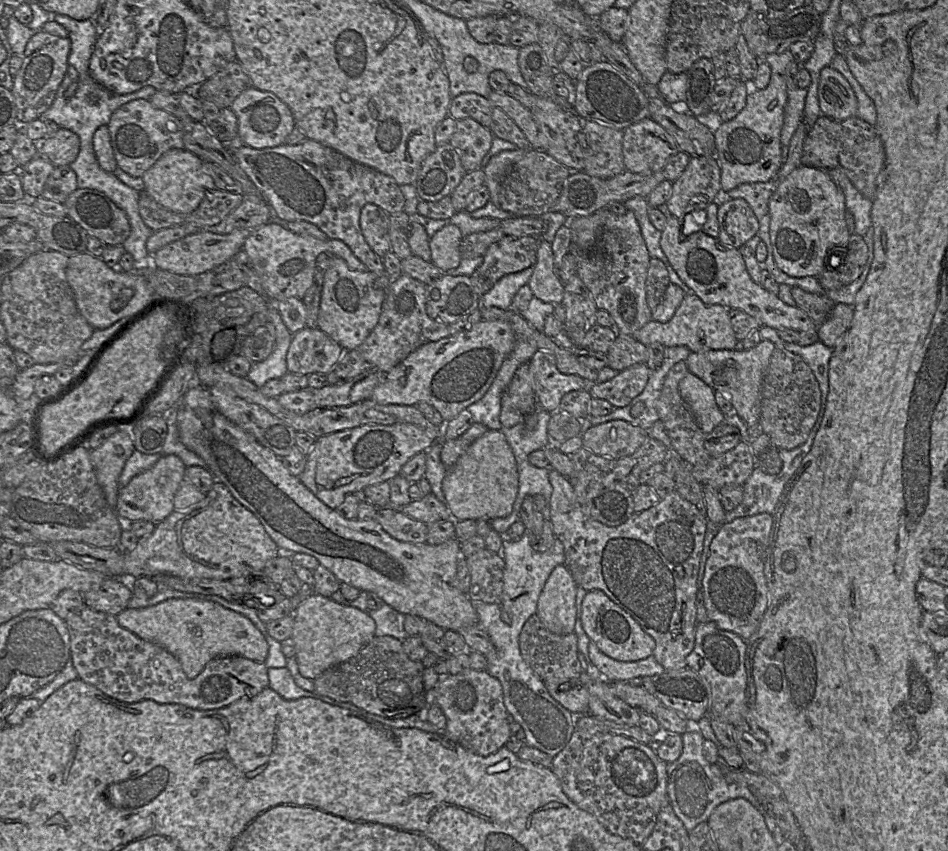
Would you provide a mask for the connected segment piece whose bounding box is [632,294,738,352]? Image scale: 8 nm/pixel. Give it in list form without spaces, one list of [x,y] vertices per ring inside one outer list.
[[[686,294],[672,319],[666,323],[651,319],[632,335],[645,346],[660,343],[664,347],[686,346],[692,352],[733,350],[738,343],[732,328],[729,309],[720,304],[706,304],[696,294]]]

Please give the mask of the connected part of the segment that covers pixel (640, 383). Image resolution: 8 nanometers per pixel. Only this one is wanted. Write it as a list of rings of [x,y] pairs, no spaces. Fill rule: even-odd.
[[[646,363],[635,364],[619,371],[610,380],[601,383],[589,383],[588,391],[592,398],[605,399],[614,408],[622,408],[644,390],[650,371]]]

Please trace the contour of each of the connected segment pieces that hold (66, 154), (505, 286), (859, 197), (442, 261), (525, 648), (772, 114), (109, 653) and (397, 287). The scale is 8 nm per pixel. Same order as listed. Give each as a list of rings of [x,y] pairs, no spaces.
[[[59,128],[38,144],[38,155],[46,158],[54,167],[68,166],[80,149],[79,136],[71,130]]]
[[[534,265],[520,272],[511,273],[499,279],[494,286],[479,298],[478,308],[497,307],[509,309],[517,291],[528,281],[534,271]]]
[[[831,169],[829,175],[844,194],[845,207],[852,214],[855,223],[853,233],[864,236],[872,227],[872,200],[864,197],[841,170]]]
[[[446,225],[439,229],[429,240],[431,262],[443,273],[456,269],[462,259],[460,229],[455,225]]]
[[[535,613],[525,622],[519,637],[523,659],[542,679],[577,680],[582,672],[578,660],[578,640],[576,634],[559,635],[547,629]]]
[[[787,50],[781,54],[768,54],[760,60],[765,60],[771,68],[771,78],[768,86],[764,89],[751,88],[745,107],[733,119],[722,122],[714,132],[716,159],[721,169],[721,188],[724,192],[729,192],[743,183],[770,181],[777,177],[783,165],[781,130],[784,124],[784,110],[788,101],[787,69],[795,59]]]
[[[86,605],[80,612],[70,613],[65,622],[70,637],[70,655],[78,678],[120,702],[152,700],[159,704],[213,710],[256,696],[269,686],[265,664],[242,656],[213,659],[198,676],[189,679],[172,654],[121,628],[116,616],[94,611]]]
[[[402,274],[390,283],[376,326],[356,349],[373,369],[387,373],[420,346],[447,336],[448,325],[430,318],[426,313],[426,285]]]

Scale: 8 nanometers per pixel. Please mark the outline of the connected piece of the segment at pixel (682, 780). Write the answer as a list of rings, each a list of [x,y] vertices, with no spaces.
[[[686,731],[682,736],[683,750],[679,758],[667,763],[667,796],[675,815],[681,820],[687,832],[692,831],[701,822],[707,821],[713,810],[721,803],[735,798],[744,798],[755,808],[759,801],[742,783],[726,780],[720,766],[711,764],[703,754],[704,737],[699,731]]]

